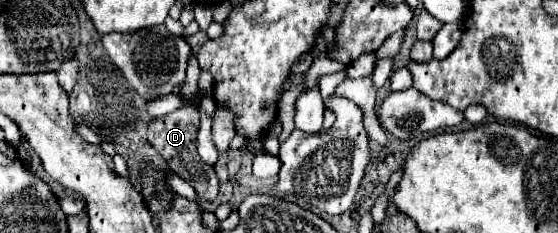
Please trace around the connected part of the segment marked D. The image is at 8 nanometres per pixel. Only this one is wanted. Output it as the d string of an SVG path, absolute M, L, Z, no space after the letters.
M185 107L185 109L169 113L167 117L153 119L149 123L147 139L161 153L161 157L167 161L171 171L193 185L199 199L213 201L217 197L217 193L219 193L219 177L215 173L215 167L203 163L199 153L197 153L197 129L199 129L199 123L197 123L197 119L193 121L191 115L197 115L195 107Z

